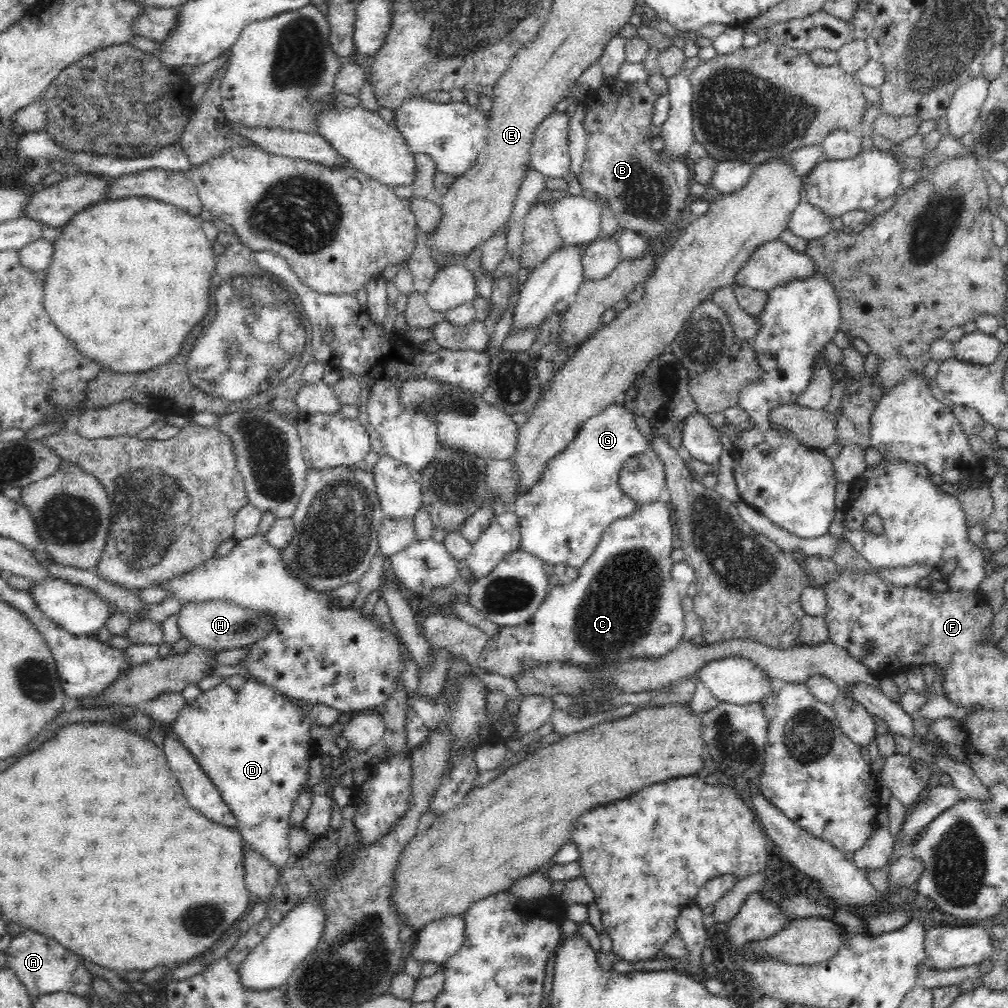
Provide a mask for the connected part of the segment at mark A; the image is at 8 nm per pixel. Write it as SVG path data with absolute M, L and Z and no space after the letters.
M16 929L12 942L8 946L6 968L20 979L32 998L62 991L84 997L86 992L92 994L94 992L90 987L92 976L80 962L81 959L47 936L30 930Z

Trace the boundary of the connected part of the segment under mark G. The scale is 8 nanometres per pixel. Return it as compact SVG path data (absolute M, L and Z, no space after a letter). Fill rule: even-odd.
M618 402L607 406L600 414L587 418L580 425L573 441L548 460L540 480L519 494L513 508L519 524L520 549L540 558L542 562L579 569L596 548L604 530L615 520L626 518L636 510L638 506L621 491L618 484L619 470L623 463L650 448L649 442L636 427L634 416Z

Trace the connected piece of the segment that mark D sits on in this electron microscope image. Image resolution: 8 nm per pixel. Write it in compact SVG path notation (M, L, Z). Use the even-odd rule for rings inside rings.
M234 675L222 680L209 692L200 693L191 704L186 703L180 710L178 718L172 723L155 720L142 710L127 709L122 720L118 720L113 726L144 736L150 728L155 730L159 728L165 739L175 738L185 746L203 773L212 780L212 785L220 792L223 802L231 810L232 816L236 819L235 829L240 833L243 843L256 854L261 854L266 862L281 870L293 860L289 849L290 812L298 796L306 790L305 787L309 788L310 760L320 755L310 735L311 724L305 710L275 687Z

